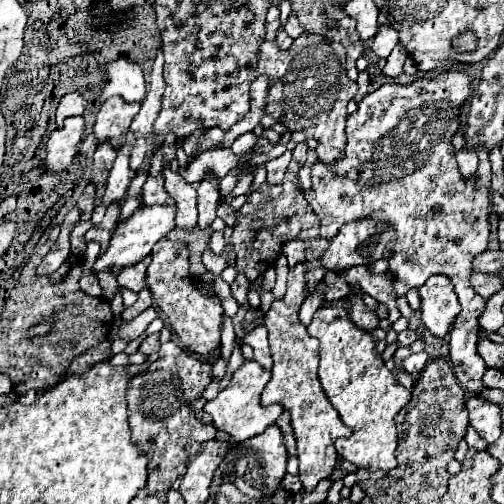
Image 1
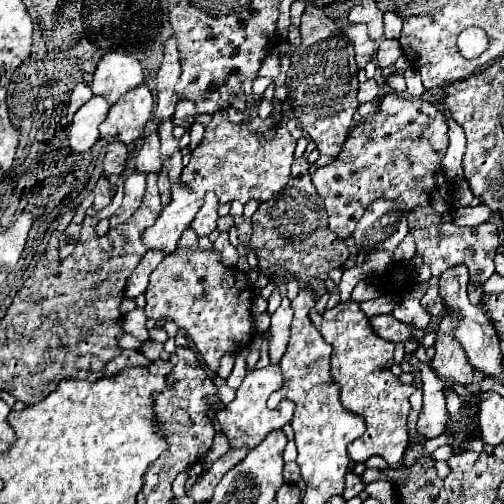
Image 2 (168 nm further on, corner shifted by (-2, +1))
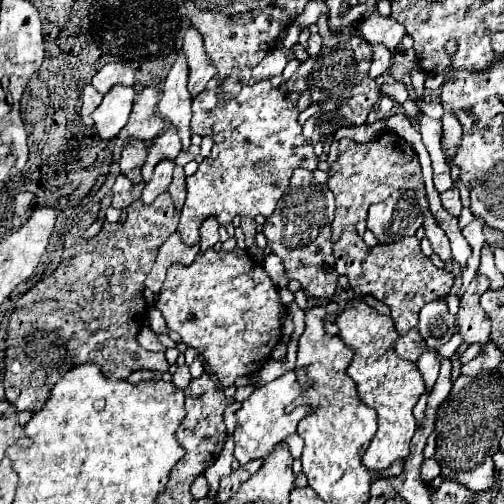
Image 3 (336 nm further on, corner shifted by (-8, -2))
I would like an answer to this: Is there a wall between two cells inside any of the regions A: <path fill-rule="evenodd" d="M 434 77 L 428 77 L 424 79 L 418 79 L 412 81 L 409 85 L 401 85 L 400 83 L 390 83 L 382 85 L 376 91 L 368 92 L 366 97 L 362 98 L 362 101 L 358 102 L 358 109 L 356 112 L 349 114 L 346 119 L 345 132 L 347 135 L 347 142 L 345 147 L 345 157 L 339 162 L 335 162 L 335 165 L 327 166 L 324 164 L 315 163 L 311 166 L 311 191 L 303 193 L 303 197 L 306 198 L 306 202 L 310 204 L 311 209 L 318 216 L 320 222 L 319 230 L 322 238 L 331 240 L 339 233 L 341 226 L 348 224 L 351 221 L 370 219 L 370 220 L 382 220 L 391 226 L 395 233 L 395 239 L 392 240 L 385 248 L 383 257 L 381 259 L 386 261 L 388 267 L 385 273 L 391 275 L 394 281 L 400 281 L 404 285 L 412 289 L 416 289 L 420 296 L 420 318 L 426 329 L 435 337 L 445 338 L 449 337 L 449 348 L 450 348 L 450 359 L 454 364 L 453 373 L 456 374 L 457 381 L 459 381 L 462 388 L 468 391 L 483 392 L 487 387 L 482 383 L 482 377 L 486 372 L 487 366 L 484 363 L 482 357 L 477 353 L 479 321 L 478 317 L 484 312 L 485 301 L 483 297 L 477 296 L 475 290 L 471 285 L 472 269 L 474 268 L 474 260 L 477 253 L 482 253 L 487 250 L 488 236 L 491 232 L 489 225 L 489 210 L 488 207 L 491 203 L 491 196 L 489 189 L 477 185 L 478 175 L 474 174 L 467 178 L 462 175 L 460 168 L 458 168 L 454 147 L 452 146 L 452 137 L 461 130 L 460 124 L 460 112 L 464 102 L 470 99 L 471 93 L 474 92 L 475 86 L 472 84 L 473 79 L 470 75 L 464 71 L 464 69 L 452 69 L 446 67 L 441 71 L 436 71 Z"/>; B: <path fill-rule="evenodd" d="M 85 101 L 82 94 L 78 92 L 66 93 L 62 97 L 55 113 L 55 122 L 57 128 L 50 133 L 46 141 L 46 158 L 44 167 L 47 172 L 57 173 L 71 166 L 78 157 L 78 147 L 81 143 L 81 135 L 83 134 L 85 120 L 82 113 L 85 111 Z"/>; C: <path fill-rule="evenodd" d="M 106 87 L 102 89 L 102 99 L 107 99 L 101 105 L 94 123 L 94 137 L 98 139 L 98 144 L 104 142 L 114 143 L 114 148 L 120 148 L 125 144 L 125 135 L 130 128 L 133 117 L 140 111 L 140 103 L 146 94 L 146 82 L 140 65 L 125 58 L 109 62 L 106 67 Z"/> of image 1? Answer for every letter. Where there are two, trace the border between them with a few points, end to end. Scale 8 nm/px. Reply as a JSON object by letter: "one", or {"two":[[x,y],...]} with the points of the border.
{"A":{"two":[[416,289],[432,274],[443,274],[449,278],[460,311],[448,336]]},"B":{"two":[[81,116],[70,116],[57,128]]},"C":{"two":[[107,99],[110,96],[118,95],[128,102],[137,103]]}}

